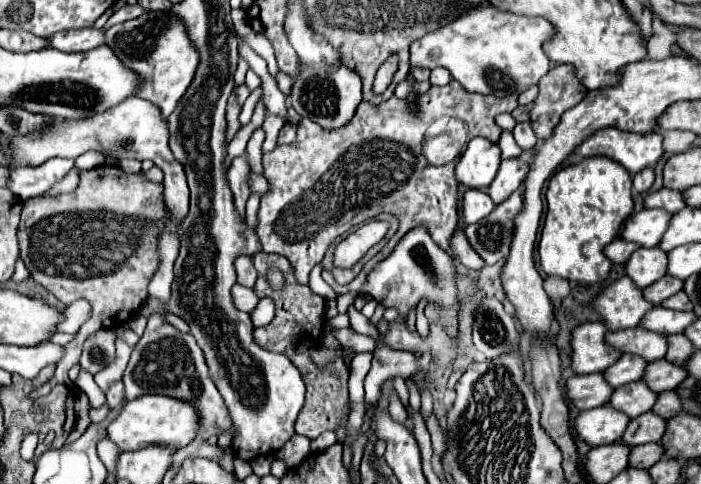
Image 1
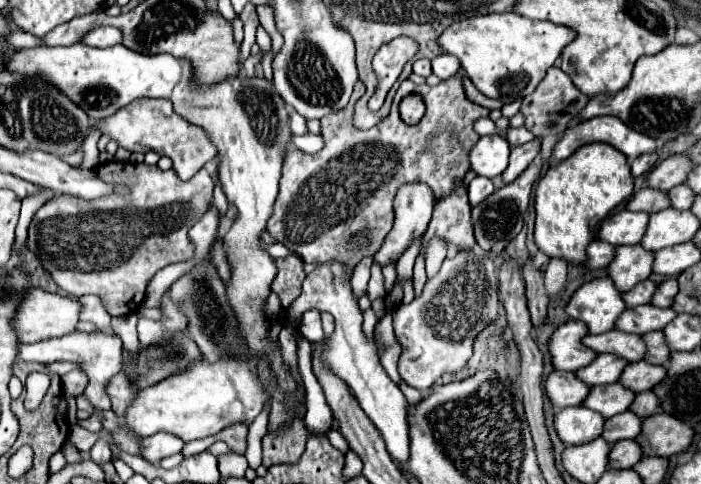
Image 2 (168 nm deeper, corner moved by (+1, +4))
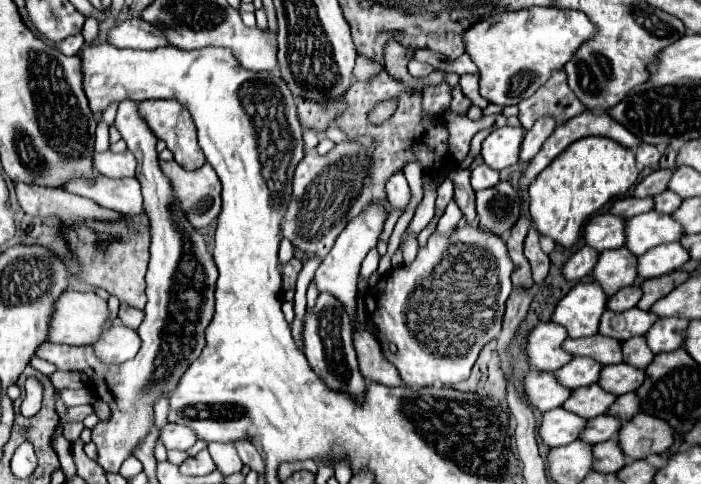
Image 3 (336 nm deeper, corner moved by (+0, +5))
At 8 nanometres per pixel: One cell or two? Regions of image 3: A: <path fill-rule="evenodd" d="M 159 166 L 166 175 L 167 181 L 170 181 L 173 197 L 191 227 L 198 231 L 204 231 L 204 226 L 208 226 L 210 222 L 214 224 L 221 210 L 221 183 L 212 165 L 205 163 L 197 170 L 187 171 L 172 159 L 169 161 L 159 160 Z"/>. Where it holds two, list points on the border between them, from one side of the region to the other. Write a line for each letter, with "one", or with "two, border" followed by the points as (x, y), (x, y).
A: one

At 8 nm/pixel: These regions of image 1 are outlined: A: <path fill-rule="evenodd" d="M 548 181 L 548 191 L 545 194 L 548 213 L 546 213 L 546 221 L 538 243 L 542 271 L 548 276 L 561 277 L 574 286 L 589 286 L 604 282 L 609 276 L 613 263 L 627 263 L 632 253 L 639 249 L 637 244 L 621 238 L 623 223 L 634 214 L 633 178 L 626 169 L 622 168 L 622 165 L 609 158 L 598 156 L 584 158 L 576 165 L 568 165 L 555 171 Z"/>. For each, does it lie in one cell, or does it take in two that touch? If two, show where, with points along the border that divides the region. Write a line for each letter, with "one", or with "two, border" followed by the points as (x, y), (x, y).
A: two, border (620, 236), (618, 235), (603, 250), (613, 262)

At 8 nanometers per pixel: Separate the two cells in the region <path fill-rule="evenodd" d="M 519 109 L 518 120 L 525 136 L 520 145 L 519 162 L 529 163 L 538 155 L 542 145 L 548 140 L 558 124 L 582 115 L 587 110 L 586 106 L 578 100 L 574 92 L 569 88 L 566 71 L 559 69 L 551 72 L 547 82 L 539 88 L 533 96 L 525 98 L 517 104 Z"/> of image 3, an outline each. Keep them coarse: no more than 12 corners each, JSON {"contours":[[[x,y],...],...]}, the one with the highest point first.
{"contours":[[[564,69],[517,106],[524,131],[540,118],[561,124],[587,110]],[[549,117],[525,131],[519,162],[533,160],[557,125]]]}

